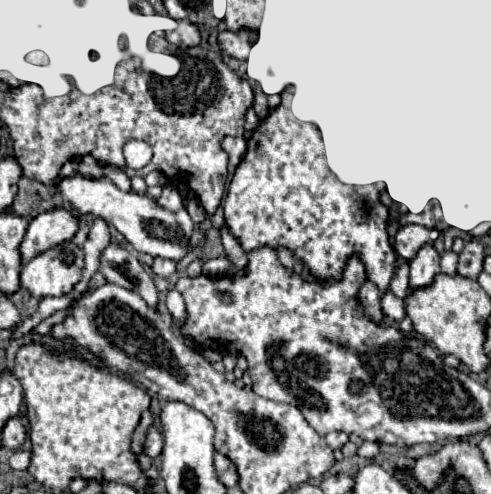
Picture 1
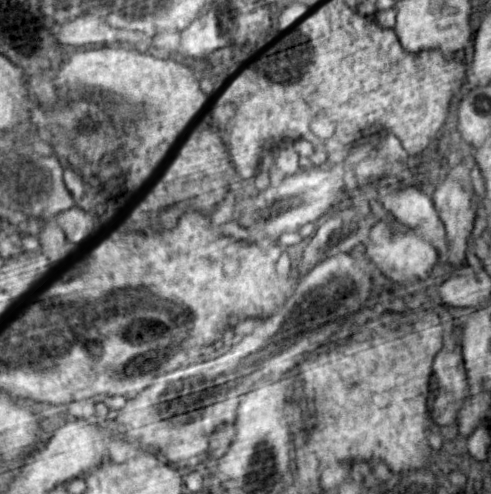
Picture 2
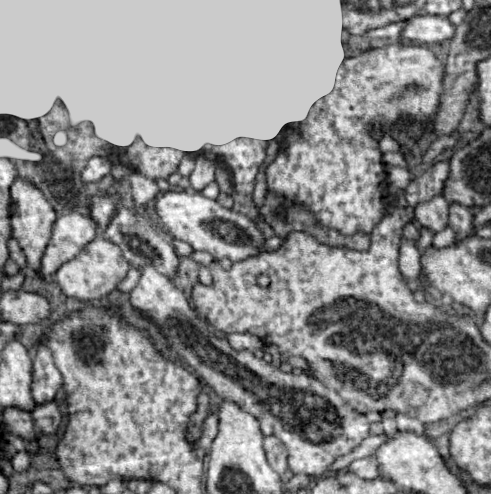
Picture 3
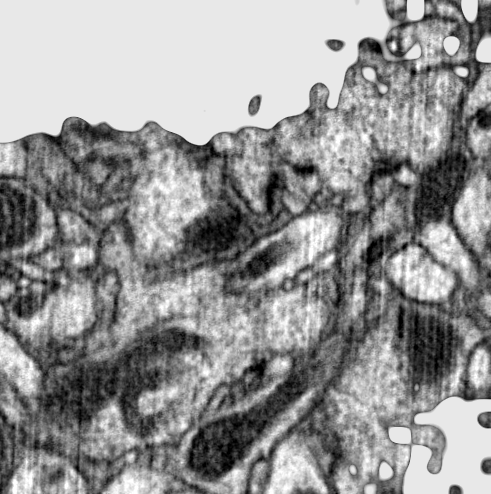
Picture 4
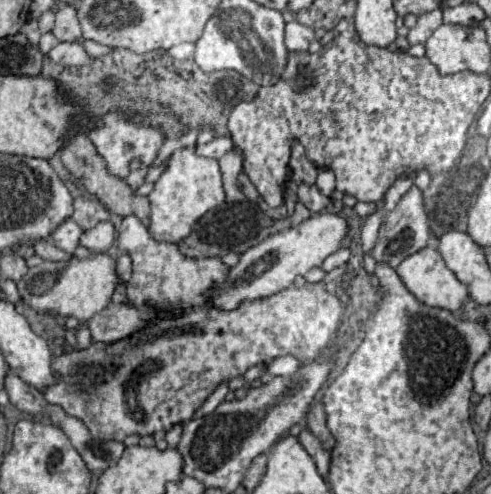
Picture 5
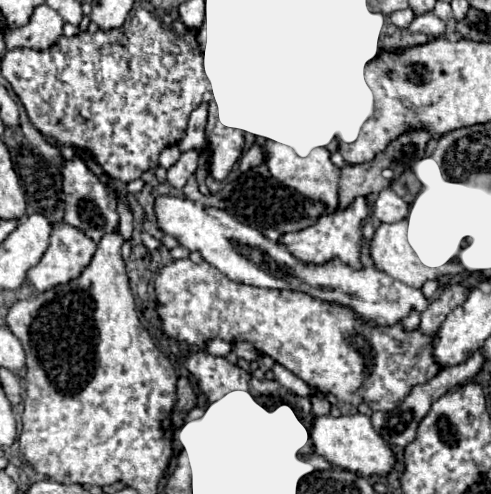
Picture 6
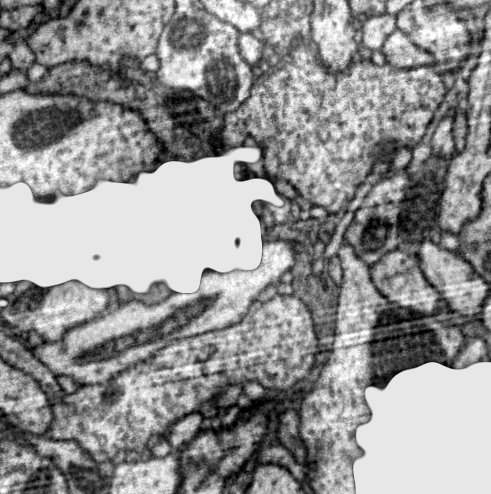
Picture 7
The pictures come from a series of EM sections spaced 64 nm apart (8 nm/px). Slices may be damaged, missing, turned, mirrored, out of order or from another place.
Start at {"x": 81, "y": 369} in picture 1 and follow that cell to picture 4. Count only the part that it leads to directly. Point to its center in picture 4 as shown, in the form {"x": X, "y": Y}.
{"x": 398, "y": 411}

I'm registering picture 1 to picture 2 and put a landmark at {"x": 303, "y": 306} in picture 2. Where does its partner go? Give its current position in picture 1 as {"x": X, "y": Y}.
{"x": 151, "y": 336}

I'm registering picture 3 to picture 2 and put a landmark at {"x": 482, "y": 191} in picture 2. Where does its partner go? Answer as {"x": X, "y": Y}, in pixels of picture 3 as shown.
{"x": 7, "y": 210}

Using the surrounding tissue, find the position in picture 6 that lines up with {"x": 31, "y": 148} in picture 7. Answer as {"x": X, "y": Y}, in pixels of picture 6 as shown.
{"x": 422, "y": 91}

